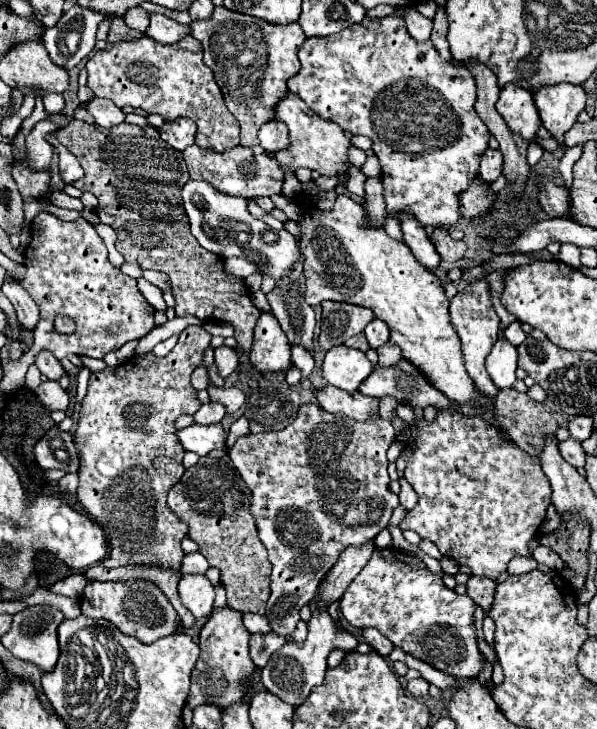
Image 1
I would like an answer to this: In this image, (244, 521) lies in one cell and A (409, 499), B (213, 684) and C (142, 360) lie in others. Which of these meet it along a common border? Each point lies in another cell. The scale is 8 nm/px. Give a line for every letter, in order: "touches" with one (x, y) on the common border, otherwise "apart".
A: apart
B: touches (233, 608)
C: touches (171, 508)

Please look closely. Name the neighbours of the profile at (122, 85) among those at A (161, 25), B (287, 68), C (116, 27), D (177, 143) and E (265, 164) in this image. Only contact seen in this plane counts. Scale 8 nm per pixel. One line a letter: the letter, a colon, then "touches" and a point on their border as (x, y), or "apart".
A: touches (166, 43)
B: touches (206, 63)
C: touches (125, 40)
D: touches (189, 119)
E: touches (215, 150)

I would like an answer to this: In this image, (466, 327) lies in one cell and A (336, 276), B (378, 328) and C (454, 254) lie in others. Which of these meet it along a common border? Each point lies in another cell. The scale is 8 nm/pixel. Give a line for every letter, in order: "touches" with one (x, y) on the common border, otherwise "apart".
A: touches (461, 351)
B: apart
C: apart

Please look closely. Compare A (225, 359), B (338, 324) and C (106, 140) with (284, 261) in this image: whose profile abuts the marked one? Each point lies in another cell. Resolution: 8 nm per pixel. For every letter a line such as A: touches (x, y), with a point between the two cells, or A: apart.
A: apart
B: apart
C: touches (189, 225)

